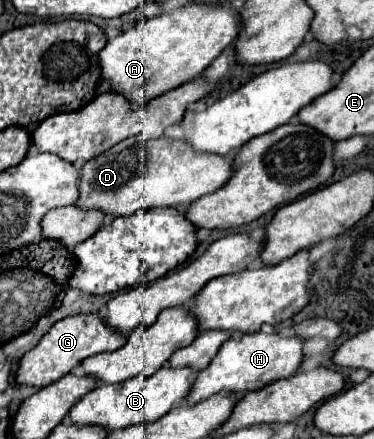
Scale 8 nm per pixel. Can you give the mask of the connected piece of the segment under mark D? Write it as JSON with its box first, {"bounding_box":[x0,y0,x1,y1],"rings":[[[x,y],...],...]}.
{"bounding_box":[75,137,233,217],"rings":[[[127,137],[81,167],[79,197],[75,205],[85,211],[103,211],[109,217],[133,215],[139,209],[153,207],[183,209],[199,197],[221,189],[231,175],[233,169],[229,157],[221,159],[221,155],[197,155],[185,141],[165,137],[145,141],[143,161],[143,141],[139,141],[139,137]]]}

